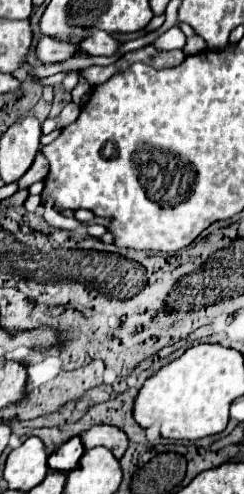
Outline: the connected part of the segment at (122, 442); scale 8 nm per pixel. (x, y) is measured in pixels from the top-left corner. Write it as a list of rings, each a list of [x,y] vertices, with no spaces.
[[[96,425],[90,427],[86,433],[80,435],[84,449],[92,449],[92,447],[106,447],[112,451],[112,455],[116,459],[120,459],[124,455],[124,451],[128,449],[128,439],[126,435],[118,429],[118,427],[110,427],[110,425]]]

